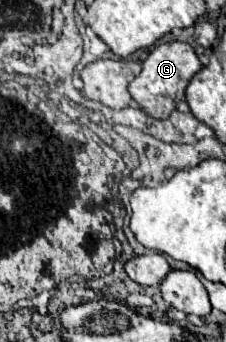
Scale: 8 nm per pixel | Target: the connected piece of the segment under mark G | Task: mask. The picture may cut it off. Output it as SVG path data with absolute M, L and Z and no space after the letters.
M170 41L154 47L142 63L140 75L128 85L128 93L140 105L140 109L152 119L168 119L176 105L184 99L184 91L190 79L200 71L200 61L194 49L182 41Z

